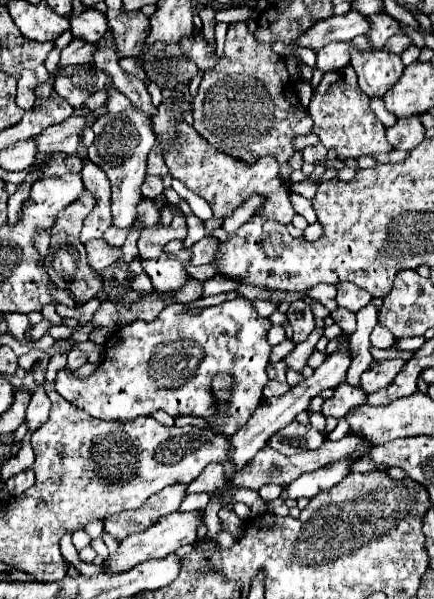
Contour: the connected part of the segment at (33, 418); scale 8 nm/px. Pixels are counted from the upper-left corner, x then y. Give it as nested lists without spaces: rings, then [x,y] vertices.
[[[33,369],[27,371],[27,375],[23,379],[23,387],[27,387],[27,391],[31,393],[31,401],[29,401],[29,407],[27,407],[27,423],[29,423],[29,429],[35,431],[49,419],[51,401],[49,401],[47,393],[45,393],[43,383],[41,385],[35,383]]]

